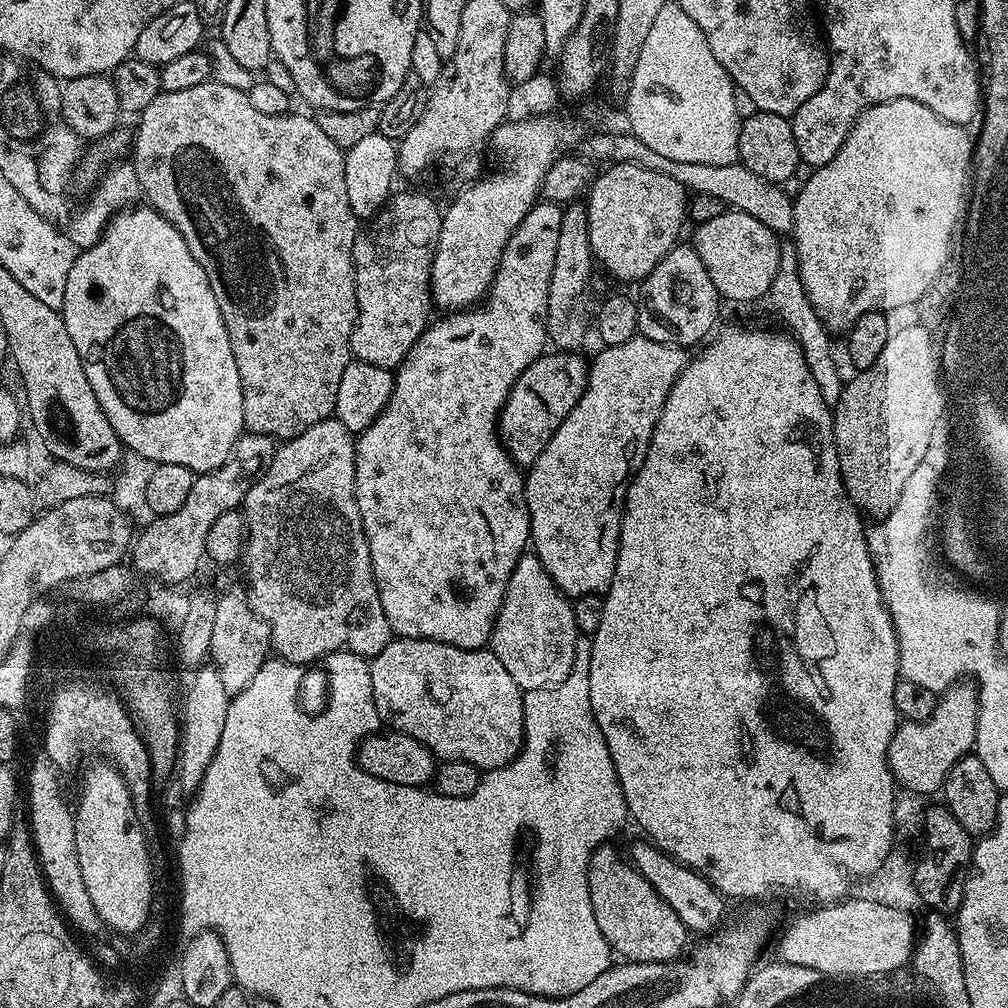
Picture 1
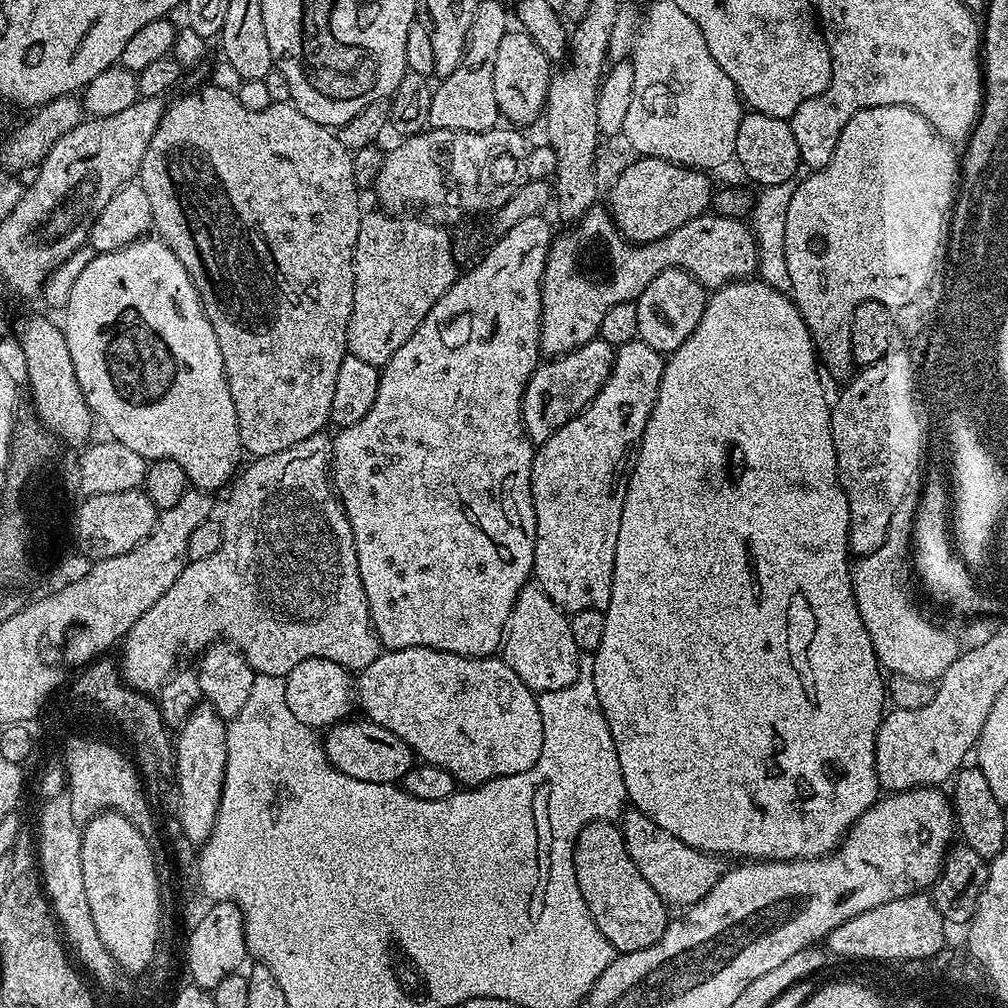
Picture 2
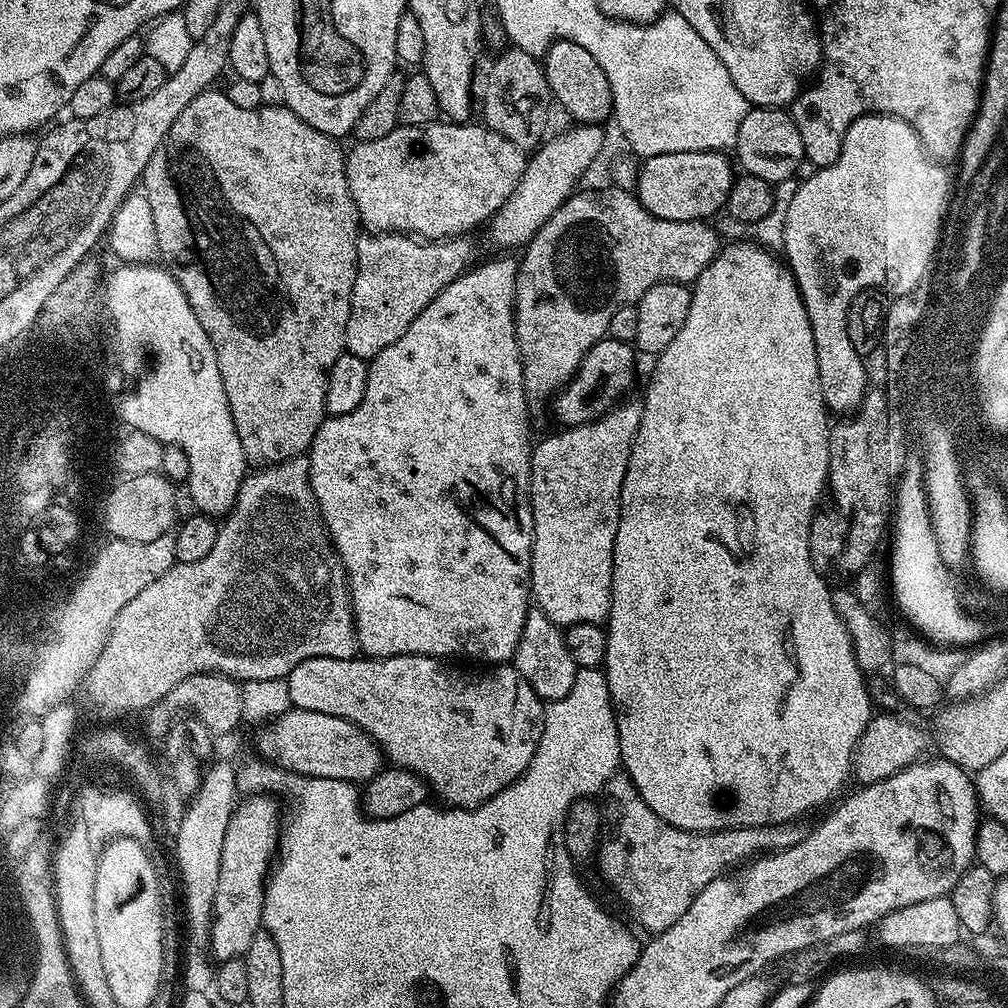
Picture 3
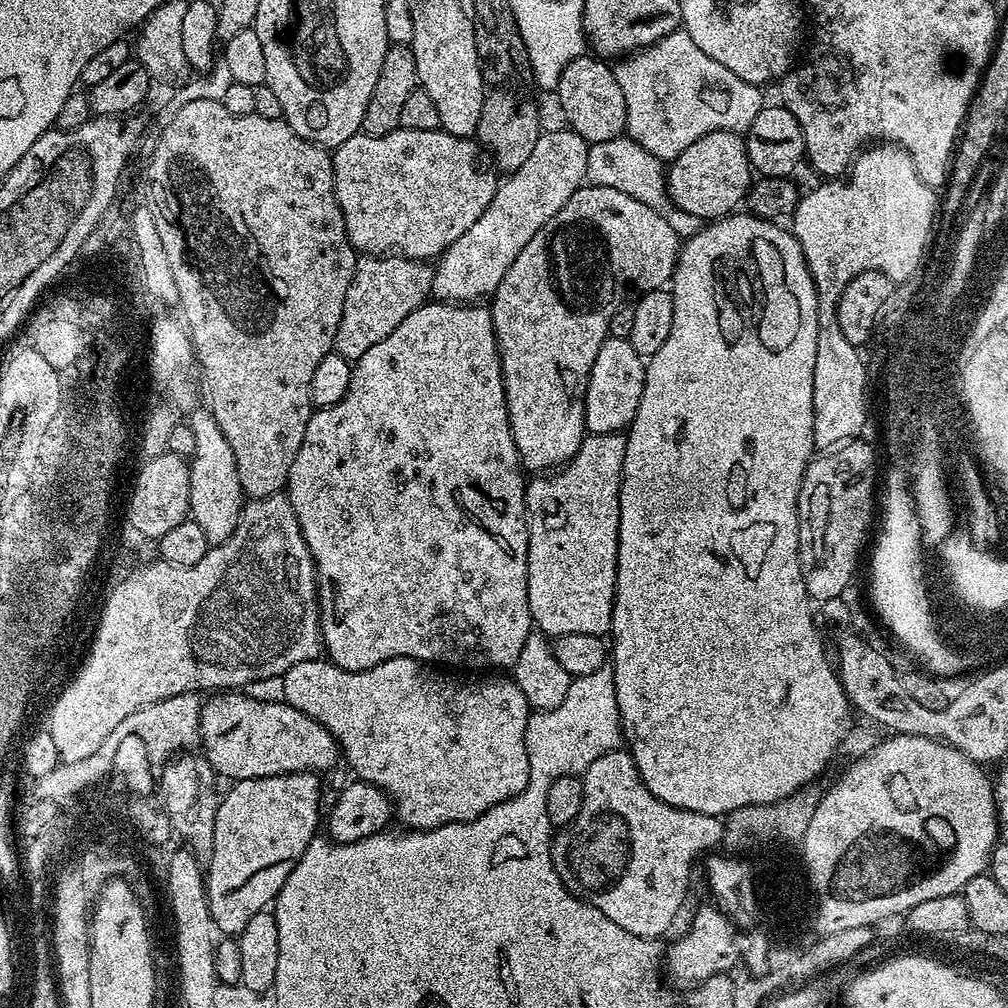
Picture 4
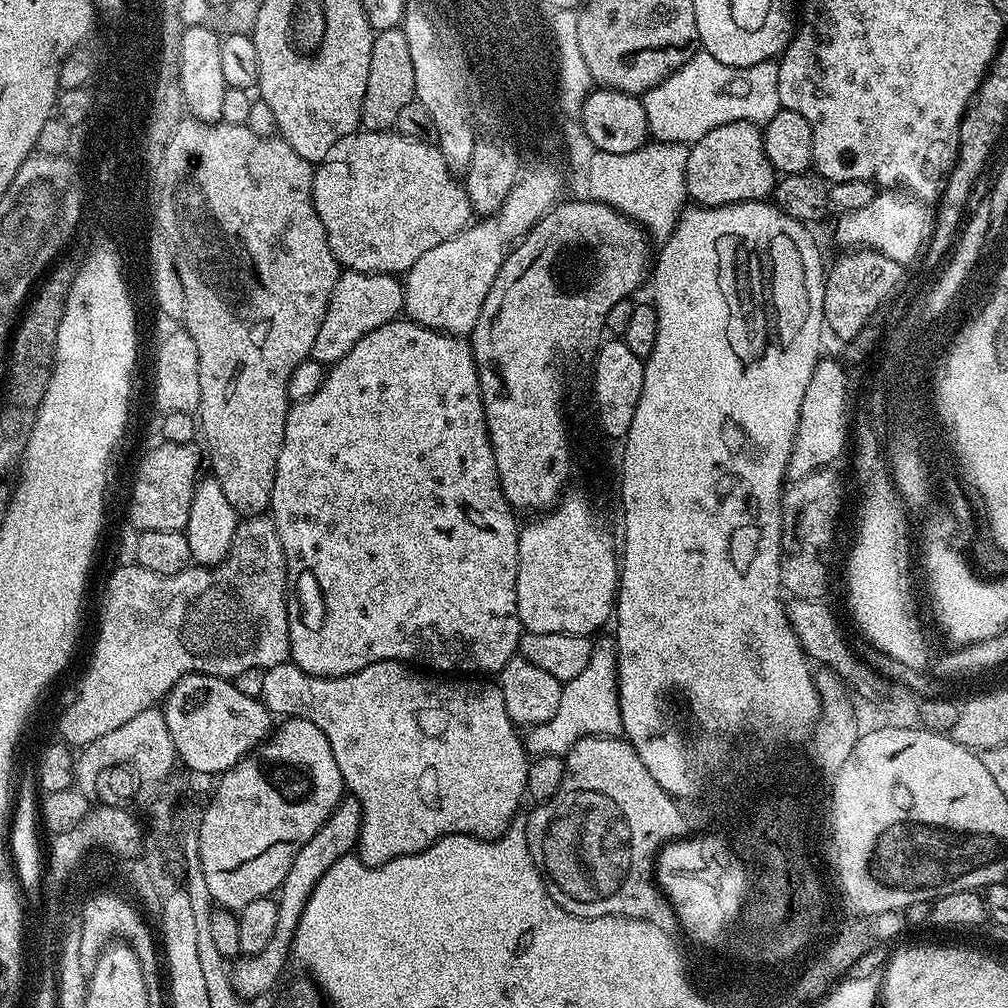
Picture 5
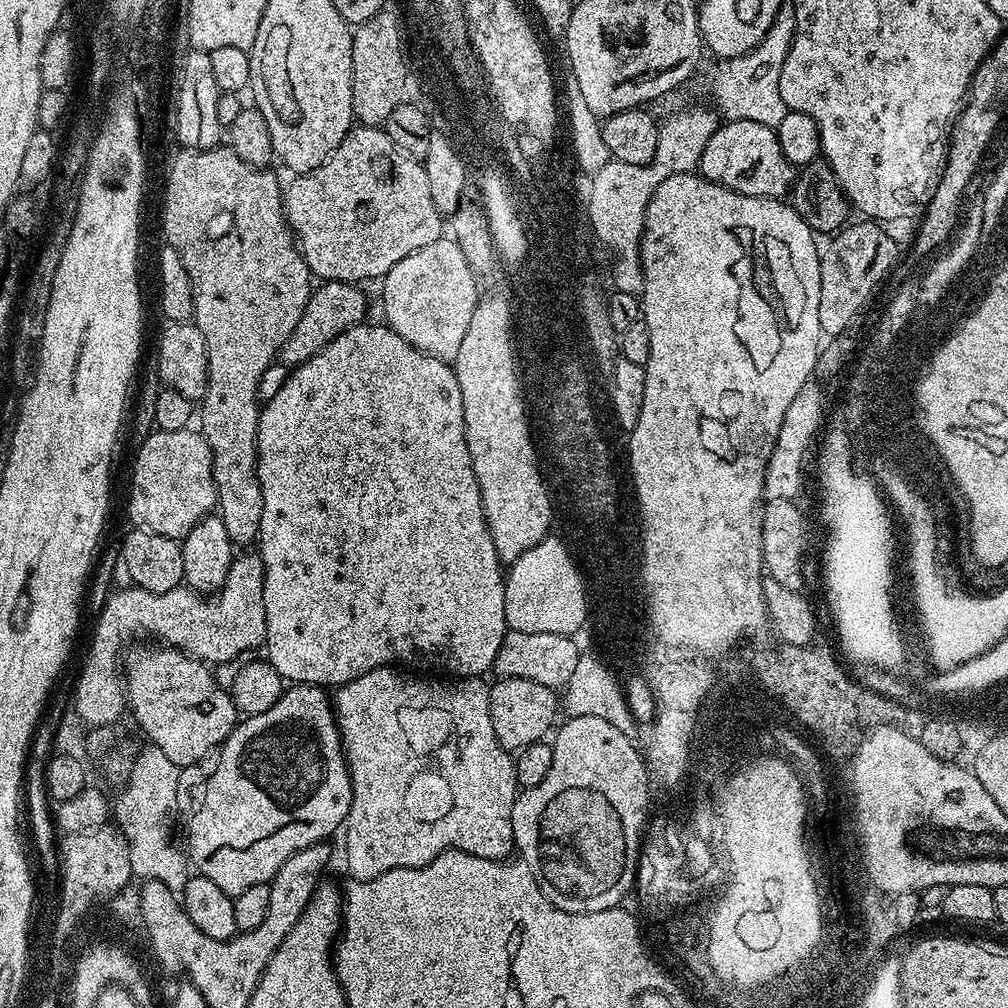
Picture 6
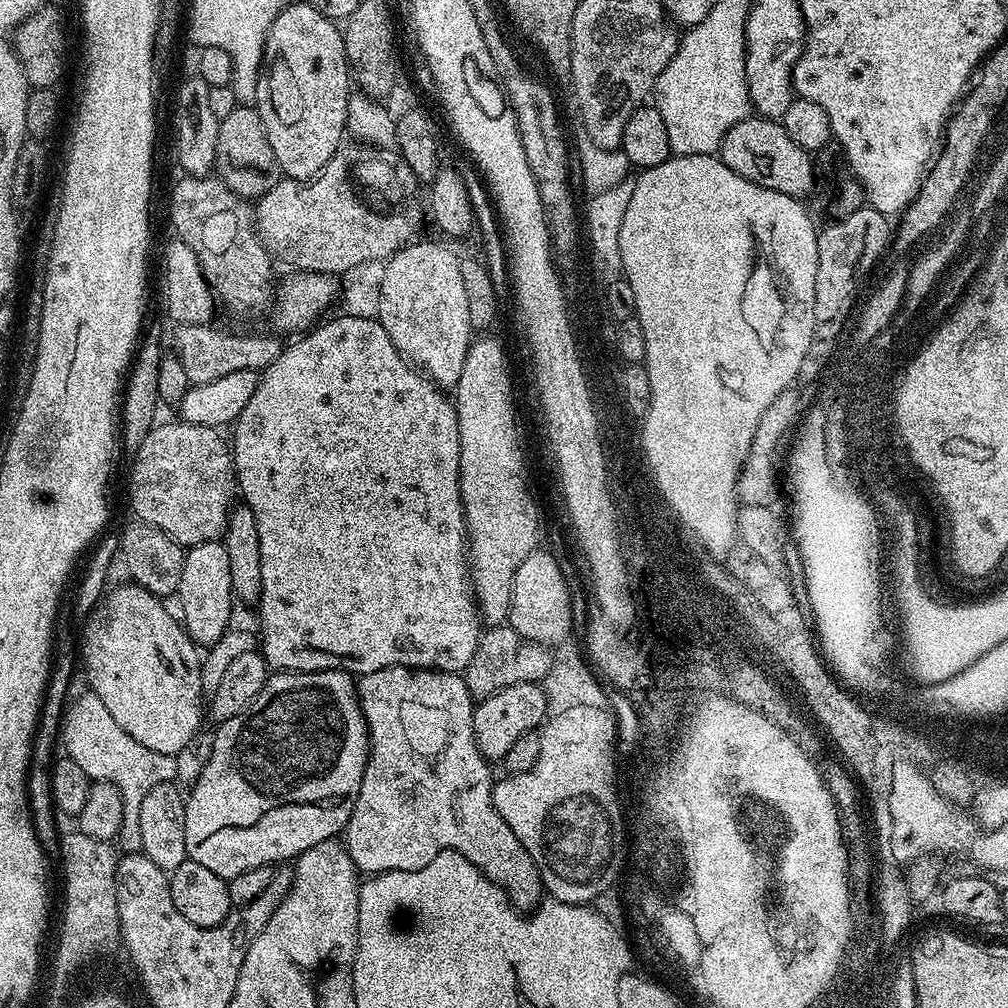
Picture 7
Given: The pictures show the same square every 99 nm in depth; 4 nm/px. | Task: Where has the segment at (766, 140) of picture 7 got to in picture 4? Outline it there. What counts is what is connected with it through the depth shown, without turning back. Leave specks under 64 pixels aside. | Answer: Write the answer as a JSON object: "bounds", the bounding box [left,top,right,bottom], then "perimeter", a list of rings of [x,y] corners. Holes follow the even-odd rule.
{"bounds":[666,132,754,222],"perimeter":[[[711,132],[698,142],[686,146],[678,158],[674,158],[666,168],[666,185],[668,189],[668,199],[675,207],[681,208],[687,214],[692,214],[705,222],[719,220],[737,211],[736,208],[745,203],[749,188],[754,183],[754,169],[748,160],[748,145],[745,137],[738,132]]]}

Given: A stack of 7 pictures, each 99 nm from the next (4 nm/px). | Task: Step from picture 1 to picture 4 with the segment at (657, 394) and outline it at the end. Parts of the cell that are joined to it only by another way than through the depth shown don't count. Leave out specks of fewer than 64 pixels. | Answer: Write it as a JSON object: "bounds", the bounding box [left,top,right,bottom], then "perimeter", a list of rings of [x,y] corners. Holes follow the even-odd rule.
{"bounds":[524,434,624,638],"perimeter":[[[620,434],[585,435],[582,446],[567,464],[547,474],[533,475],[527,481],[524,504],[528,508],[528,605],[533,625],[549,638],[566,634],[594,634],[604,638],[612,631],[624,441]]]}

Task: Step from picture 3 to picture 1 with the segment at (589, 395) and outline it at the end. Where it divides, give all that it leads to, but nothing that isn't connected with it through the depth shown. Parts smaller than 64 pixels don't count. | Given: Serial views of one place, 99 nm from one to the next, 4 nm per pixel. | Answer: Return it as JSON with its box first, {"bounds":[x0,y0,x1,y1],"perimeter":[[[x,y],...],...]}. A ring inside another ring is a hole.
{"bounds":[498,351,590,466],"perimeter":[[[549,351],[539,356],[536,361],[514,382],[510,394],[506,398],[504,408],[500,412],[498,431],[500,442],[515,464],[530,466],[546,450],[546,442],[554,438],[558,426],[574,410],[578,398],[588,385],[590,371],[589,361],[580,357],[579,351]]]}

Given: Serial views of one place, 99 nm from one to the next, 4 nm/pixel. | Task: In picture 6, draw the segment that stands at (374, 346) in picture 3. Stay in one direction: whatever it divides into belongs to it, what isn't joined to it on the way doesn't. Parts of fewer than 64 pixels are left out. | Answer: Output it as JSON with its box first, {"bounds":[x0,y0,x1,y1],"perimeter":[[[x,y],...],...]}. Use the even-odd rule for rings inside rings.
{"bounds":[279,280,368,366],"perimeter":[[[325,280],[319,286],[313,287],[302,310],[302,318],[298,318],[298,326],[280,347],[279,363],[295,366],[306,362],[314,354],[321,352],[338,334],[361,323],[365,319],[364,311],[368,308],[368,300],[360,288],[363,287],[337,280]]]}

